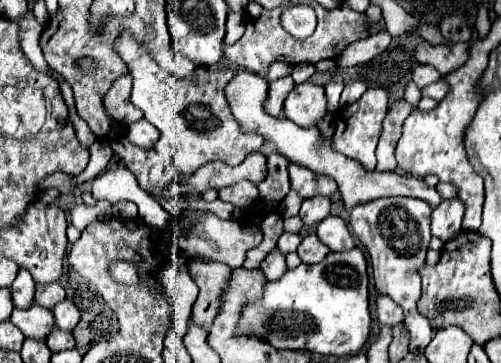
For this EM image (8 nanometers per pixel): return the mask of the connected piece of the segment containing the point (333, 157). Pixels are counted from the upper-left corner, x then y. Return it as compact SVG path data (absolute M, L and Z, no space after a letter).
M237 71L237 75L233 77L233 81L227 85L227 97L231 101L233 107L233 115L237 119L237 123L241 125L241 131L255 131L259 135L263 135L267 141L275 143L275 149L285 155L291 163L303 165L307 169L313 169L315 173L321 175L329 175L337 181L339 191L343 195L345 207L353 209L357 203L367 203L379 197L413 197L413 199L421 199L425 203L429 203L431 207L437 207L443 199L437 193L435 187L427 187L423 179L417 177L405 177L399 173L379 173L379 171L363 171L361 165L353 159L347 159L345 155L337 153L331 149L331 141L321 141L319 129L317 127L297 127L295 123L291 123L289 119L275 119L269 117L263 111L263 101L267 97L267 89L269 89L269 81L259 77L259 75L251 75L249 71Z

